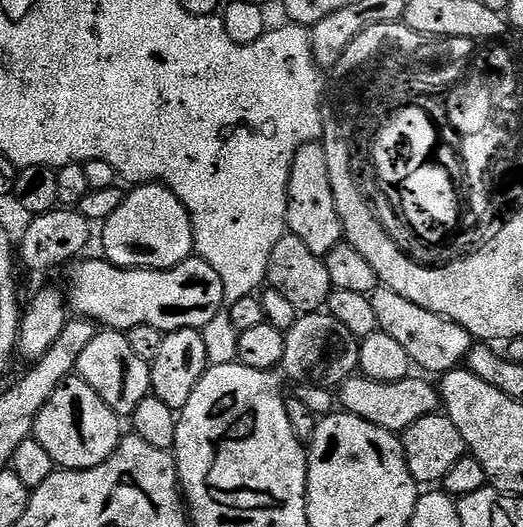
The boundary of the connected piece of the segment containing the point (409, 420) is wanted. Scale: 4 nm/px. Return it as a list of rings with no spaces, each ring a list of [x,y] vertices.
[[[353,376],[347,378],[338,390],[338,402],[347,413],[358,416],[362,420],[366,420],[370,424],[374,424],[383,430],[393,432],[403,432],[406,428],[410,428],[410,424],[414,424],[418,420],[422,420],[426,416],[437,413],[441,409],[440,391],[435,385],[432,386],[427,382],[429,379],[416,378],[417,376],[409,376],[398,380],[397,382],[379,382],[378,380],[370,380],[363,376]]]

